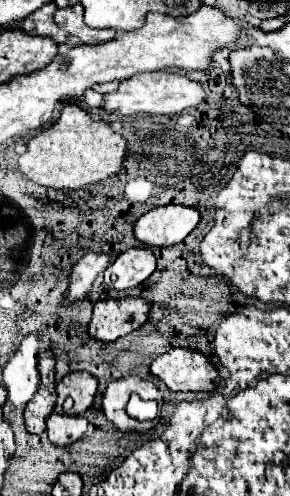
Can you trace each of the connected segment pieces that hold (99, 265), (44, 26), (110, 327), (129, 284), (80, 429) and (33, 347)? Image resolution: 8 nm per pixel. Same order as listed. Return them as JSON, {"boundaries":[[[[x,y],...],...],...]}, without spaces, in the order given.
{"boundaries":[[[[88,253],[80,263],[74,265],[68,287],[68,301],[84,299],[90,293],[90,287],[98,273],[102,273],[110,265],[110,257],[106,253]]],[[[46,3],[44,7],[36,9],[24,19],[24,31],[28,35],[42,35],[42,37],[52,37],[56,43],[66,41],[66,33],[58,29],[54,23],[54,3]]],[[[142,297],[102,299],[94,305],[94,315],[88,325],[88,333],[96,341],[110,343],[146,323],[148,313],[150,305]]],[[[128,249],[104,271],[104,281],[110,289],[126,291],[144,283],[156,269],[156,257],[150,249]]],[[[52,413],[52,415],[46,419],[46,425],[48,425],[48,429],[46,429],[48,439],[50,439],[54,445],[66,447],[66,445],[76,443],[76,441],[86,433],[88,421],[86,421],[84,417],[68,417],[68,415]]],[[[32,333],[22,339],[18,351],[4,367],[4,387],[8,391],[8,401],[14,407],[26,407],[26,403],[34,397],[38,389],[40,383],[36,369],[38,353],[40,353],[40,341],[38,335]]]]}

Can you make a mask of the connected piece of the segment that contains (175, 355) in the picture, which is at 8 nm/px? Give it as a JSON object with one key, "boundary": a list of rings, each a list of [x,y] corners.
{"boundary":[[[170,349],[156,357],[150,373],[170,391],[214,391],[220,377],[214,365],[198,351]]]}

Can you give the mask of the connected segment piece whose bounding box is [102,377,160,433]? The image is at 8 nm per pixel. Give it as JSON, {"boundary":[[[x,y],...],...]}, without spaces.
{"boundary":[[[124,377],[112,381],[102,397],[102,415],[116,425],[118,431],[142,431],[146,429],[126,413],[126,403],[132,393],[138,393],[142,399],[158,399],[160,393],[154,383],[138,379],[138,377]]]}

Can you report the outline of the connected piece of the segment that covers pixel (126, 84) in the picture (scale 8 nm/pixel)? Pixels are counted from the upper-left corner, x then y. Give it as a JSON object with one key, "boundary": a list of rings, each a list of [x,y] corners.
{"boundary":[[[156,71],[156,73],[138,73],[120,83],[114,93],[104,95],[104,109],[108,113],[120,111],[122,115],[176,115],[188,107],[194,107],[204,101],[204,87],[198,81],[188,79],[186,75]]]}

